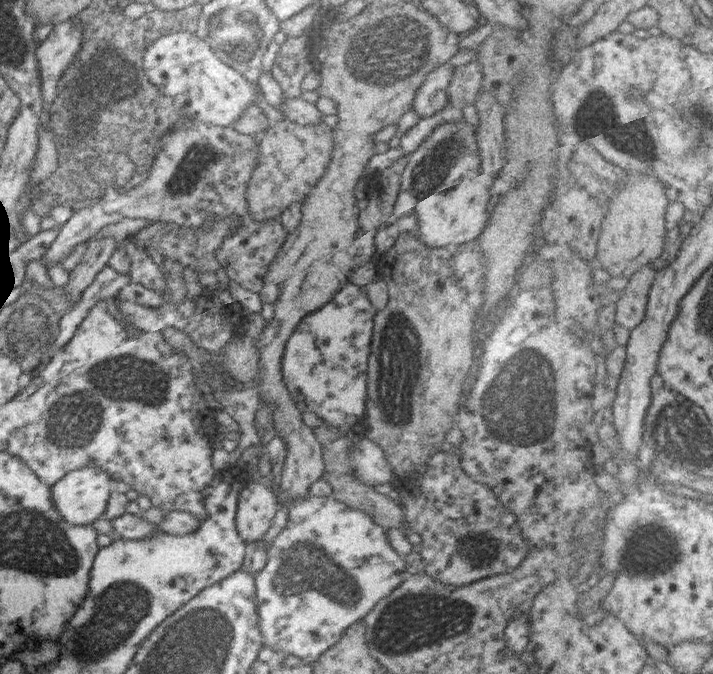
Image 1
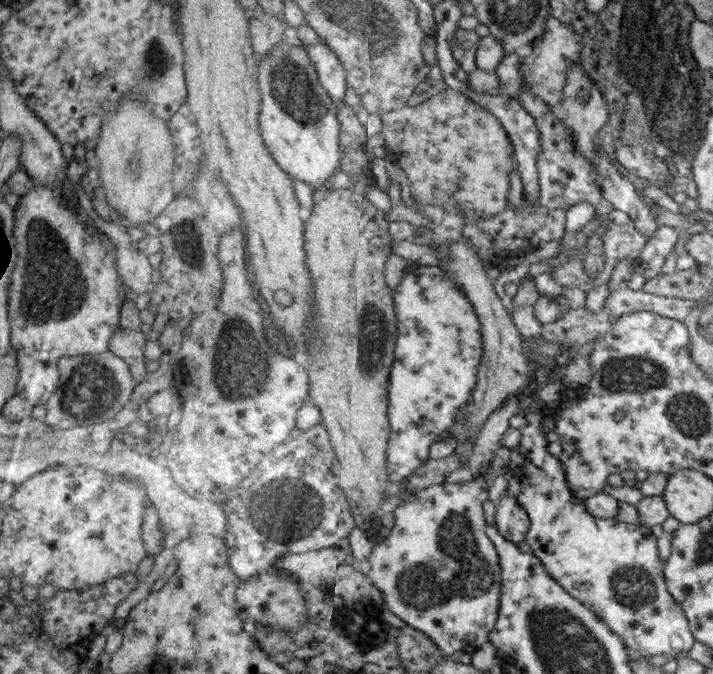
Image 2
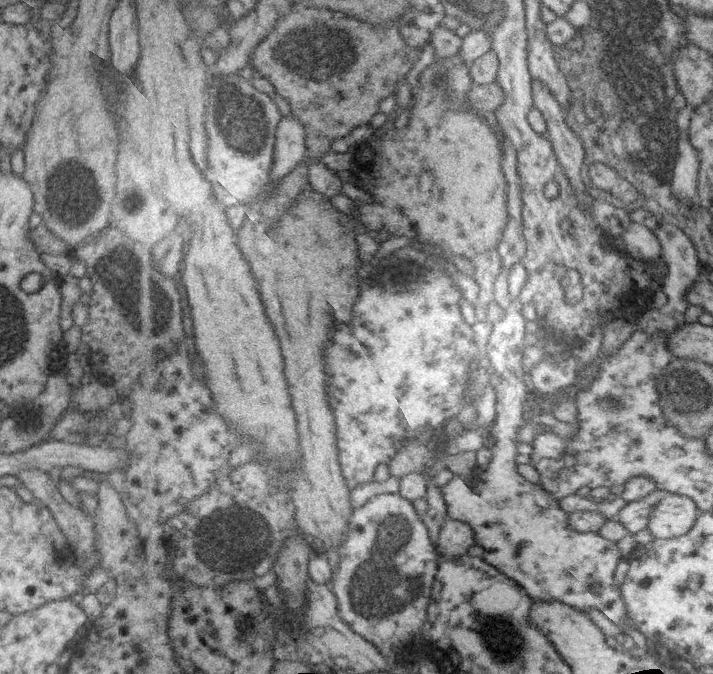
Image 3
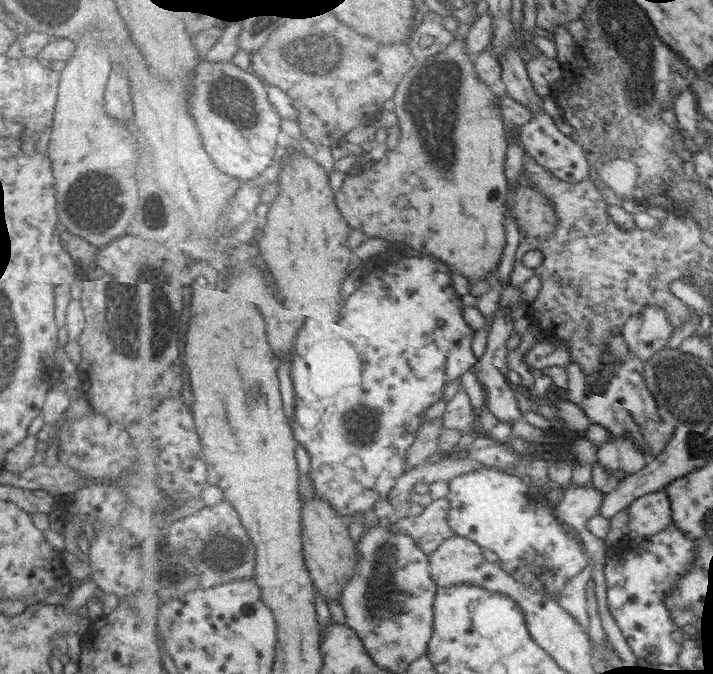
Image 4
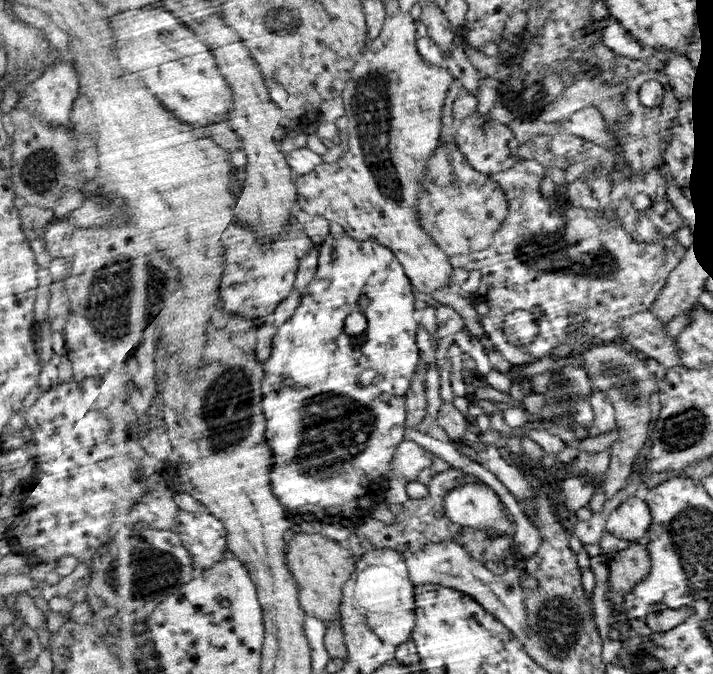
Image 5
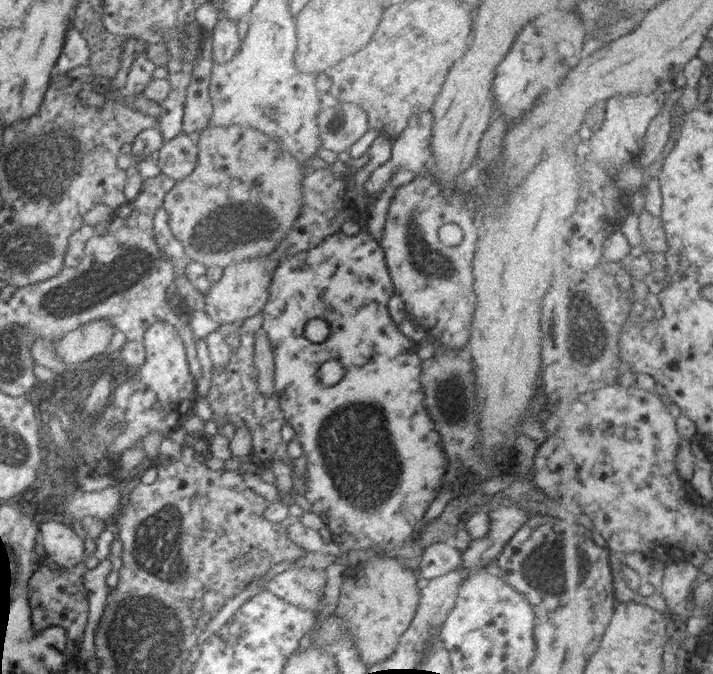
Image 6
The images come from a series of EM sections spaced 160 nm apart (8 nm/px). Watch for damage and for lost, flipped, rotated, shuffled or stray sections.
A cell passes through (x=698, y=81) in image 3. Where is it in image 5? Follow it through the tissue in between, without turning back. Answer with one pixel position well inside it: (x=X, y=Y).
(x=680, y=71)

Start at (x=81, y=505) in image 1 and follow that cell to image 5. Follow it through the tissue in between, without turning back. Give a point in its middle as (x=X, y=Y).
(x=630, y=522)

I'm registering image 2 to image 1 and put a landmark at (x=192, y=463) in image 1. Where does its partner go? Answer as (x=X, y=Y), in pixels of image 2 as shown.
(x=572, y=453)

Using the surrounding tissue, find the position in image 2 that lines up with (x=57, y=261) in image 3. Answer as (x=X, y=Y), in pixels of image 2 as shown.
(x=119, y=225)

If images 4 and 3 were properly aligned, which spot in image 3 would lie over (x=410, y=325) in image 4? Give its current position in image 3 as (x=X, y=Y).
(x=415, y=328)

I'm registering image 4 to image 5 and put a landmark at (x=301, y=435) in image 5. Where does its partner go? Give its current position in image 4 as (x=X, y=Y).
(x=327, y=435)

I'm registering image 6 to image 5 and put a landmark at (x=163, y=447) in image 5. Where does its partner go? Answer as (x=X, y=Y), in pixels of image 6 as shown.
(x=519, y=434)

